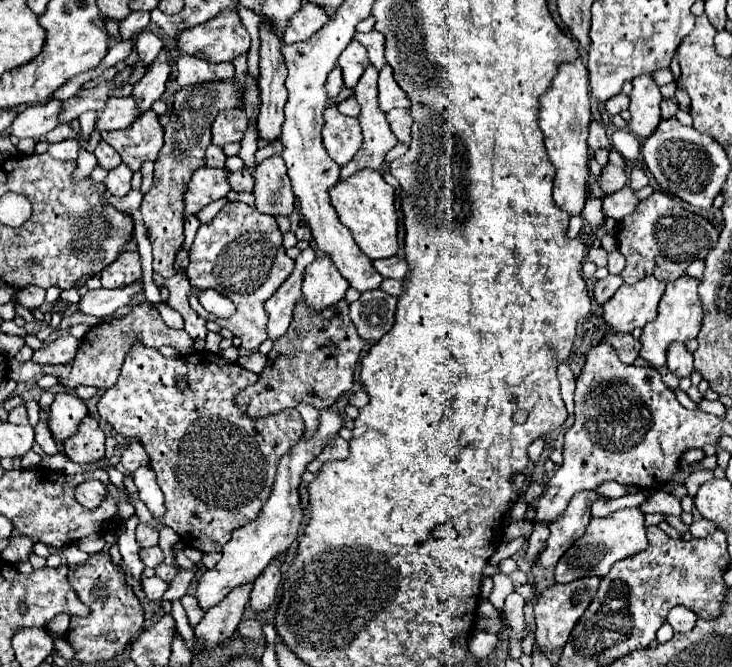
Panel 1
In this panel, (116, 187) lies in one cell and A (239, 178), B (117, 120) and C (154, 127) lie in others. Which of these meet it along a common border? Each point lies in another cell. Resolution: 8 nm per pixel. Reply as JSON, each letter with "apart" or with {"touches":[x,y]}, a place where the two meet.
{"A":"apart","B":"apart","C":{"touches":[127,166]}}

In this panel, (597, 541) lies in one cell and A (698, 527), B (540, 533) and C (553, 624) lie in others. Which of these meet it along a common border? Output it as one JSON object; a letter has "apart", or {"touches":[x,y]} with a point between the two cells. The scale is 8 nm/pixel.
{"A":"apart","B":"apart","C":{"touches":[578,579]}}

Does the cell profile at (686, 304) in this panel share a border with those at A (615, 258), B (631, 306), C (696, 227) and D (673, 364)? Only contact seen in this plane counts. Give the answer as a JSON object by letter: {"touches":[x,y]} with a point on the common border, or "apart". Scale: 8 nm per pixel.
{"A":"apart","B":{"touches":[657,307]},"C":{"touches":[676,278]},"D":{"touches":[667,348]}}

